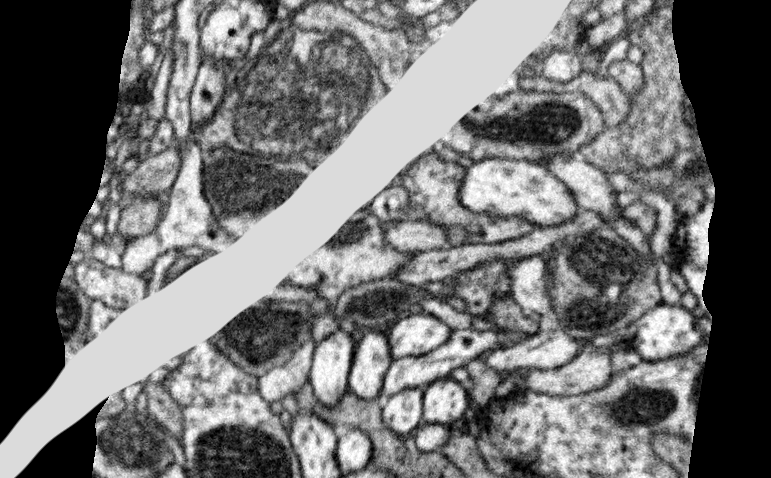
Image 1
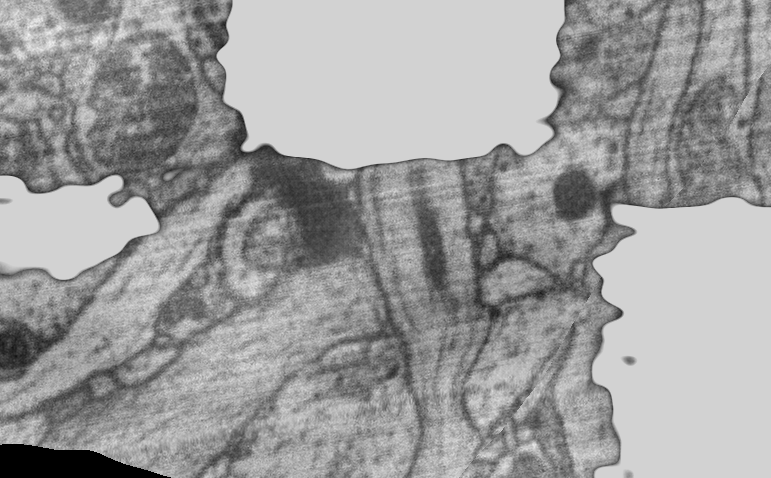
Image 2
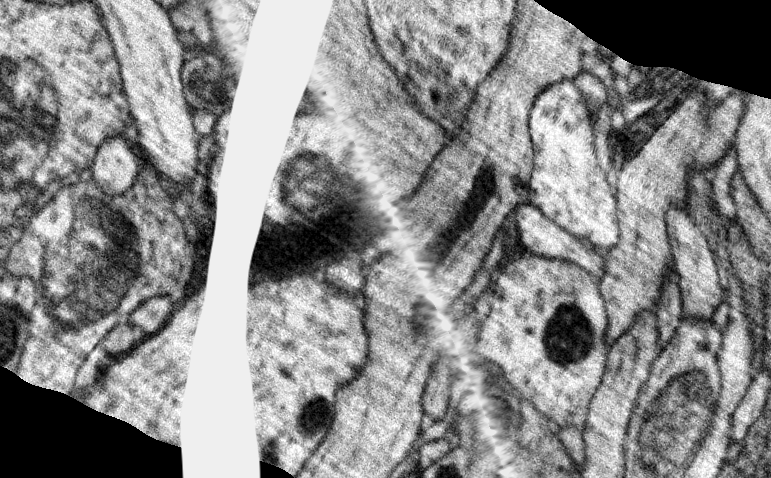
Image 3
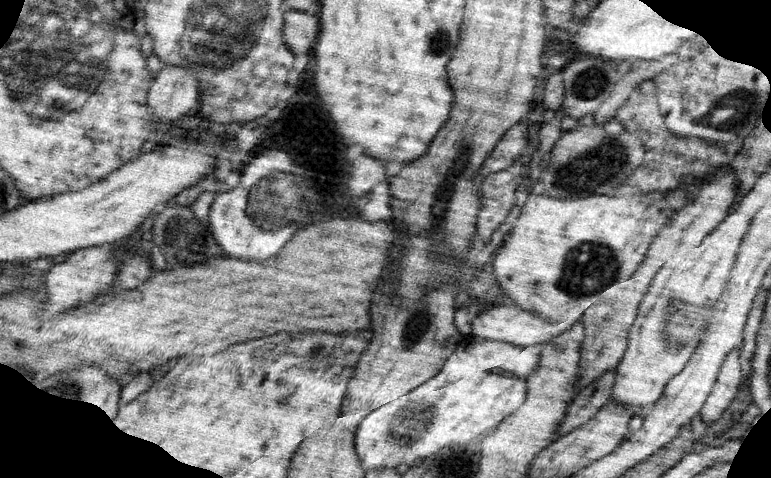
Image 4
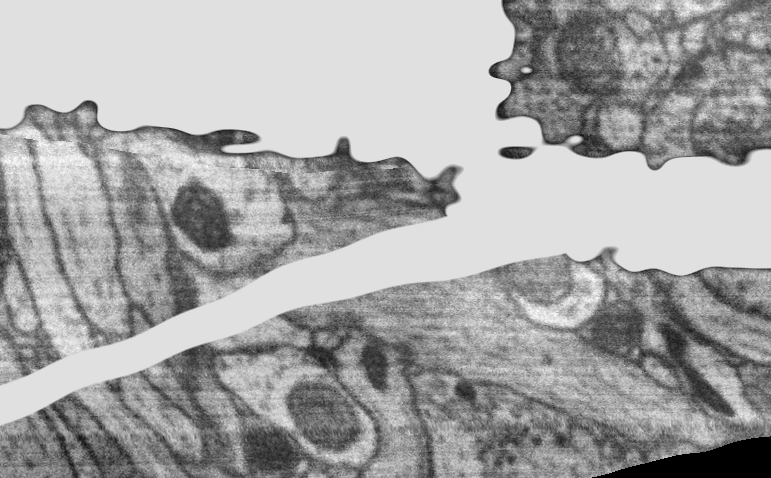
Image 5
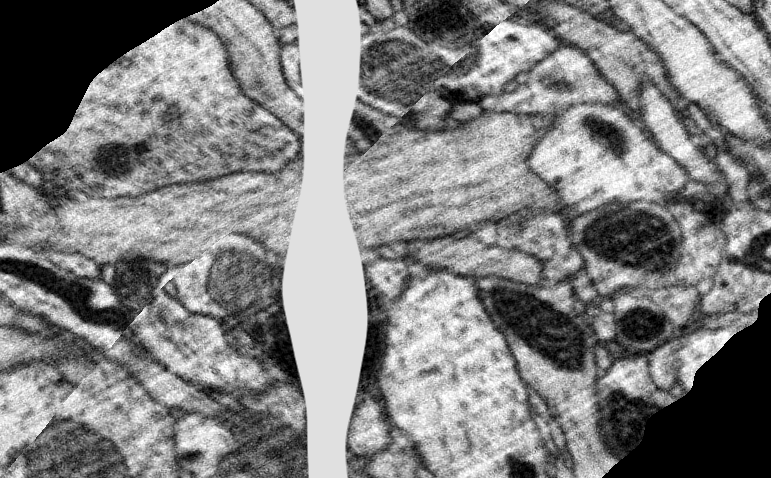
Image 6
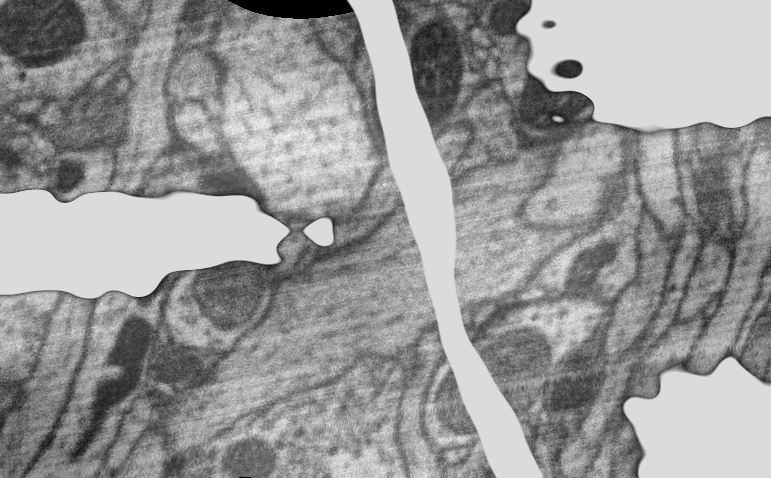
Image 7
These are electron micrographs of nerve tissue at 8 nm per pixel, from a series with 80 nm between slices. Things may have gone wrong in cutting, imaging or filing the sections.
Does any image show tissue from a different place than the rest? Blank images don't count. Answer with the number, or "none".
1

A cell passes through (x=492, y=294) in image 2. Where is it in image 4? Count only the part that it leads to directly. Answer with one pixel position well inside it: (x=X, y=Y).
(x=522, y=328)

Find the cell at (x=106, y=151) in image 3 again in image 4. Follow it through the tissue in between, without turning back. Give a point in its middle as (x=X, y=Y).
(x=172, y=95)

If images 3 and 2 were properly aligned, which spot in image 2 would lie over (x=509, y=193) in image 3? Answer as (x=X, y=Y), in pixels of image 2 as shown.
(x=473, y=303)

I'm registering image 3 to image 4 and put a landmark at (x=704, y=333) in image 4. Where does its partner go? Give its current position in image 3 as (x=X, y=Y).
(x=705, y=417)

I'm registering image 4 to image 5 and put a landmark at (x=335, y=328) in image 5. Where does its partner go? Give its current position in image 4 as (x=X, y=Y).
(x=459, y=310)

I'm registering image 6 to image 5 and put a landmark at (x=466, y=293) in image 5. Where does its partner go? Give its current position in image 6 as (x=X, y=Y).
(x=364, y=226)

